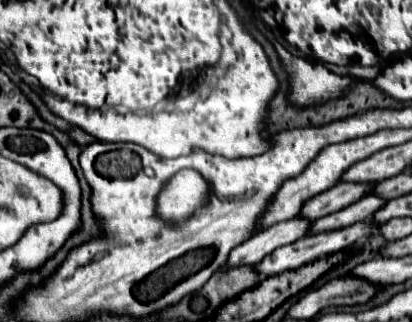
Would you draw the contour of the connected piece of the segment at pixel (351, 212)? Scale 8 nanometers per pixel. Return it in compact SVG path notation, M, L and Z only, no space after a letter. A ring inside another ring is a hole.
M368 194L368 196L360 198L358 202L334 212L334 214L328 214L324 218L314 220L312 226L310 226L310 234L318 234L318 232L324 232L324 230L338 230L338 228L346 228L346 226L352 226L352 224L362 222L362 220L368 220L384 204L386 204L384 198Z

